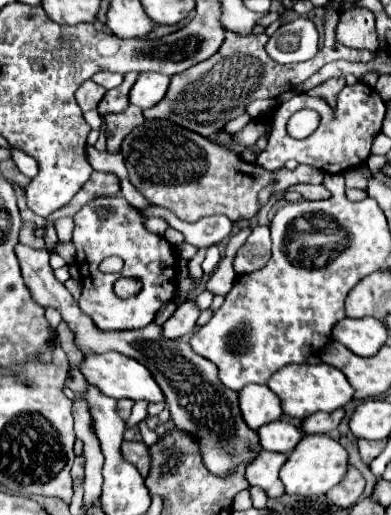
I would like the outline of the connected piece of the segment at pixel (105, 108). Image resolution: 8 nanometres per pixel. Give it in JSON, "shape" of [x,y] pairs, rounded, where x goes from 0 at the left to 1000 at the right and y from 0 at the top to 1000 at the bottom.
{"shape":[[[330,140],[330,144],[320,144],[315,159],[309,159],[299,171],[274,175],[274,183],[269,183],[269,190],[258,194],[248,217],[253,217],[258,225],[269,225],[269,221],[284,221],[284,217],[309,217],[309,214],[320,214],[320,210],[330,206],[330,175],[335,175],[335,167],[345,163],[350,148],[355,148],[350,140]]]}

